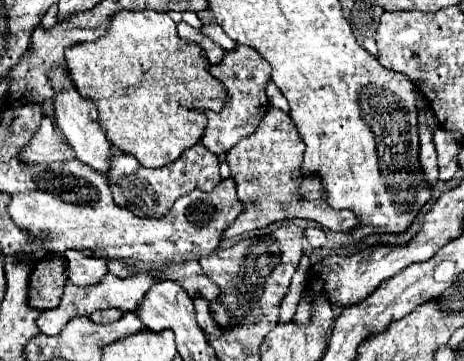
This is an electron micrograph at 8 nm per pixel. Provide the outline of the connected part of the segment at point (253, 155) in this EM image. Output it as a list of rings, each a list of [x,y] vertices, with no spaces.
[[[274,106],[268,108],[260,128],[256,128],[252,136],[240,140],[232,150],[226,152],[226,162],[232,170],[238,200],[242,202],[242,212],[224,230],[224,238],[236,238],[244,232],[284,218],[308,218],[334,232],[352,232],[358,226],[354,212],[330,208],[320,176],[300,172],[300,138],[292,128],[290,116]]]

